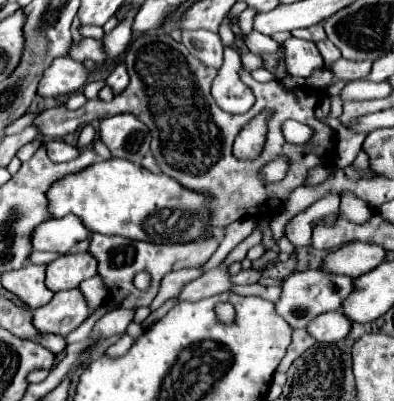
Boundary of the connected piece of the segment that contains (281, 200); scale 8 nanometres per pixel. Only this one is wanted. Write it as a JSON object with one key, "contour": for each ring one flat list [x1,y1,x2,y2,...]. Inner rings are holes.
{"contour":[[167,30,139,34,125,52,125,64,131,68,131,82,127,90,121,92,121,96,115,96,111,102,103,102,99,98,89,100,75,112,67,110,65,106,49,108,33,120,39,134,45,138,63,138,67,134,75,134,85,124,91,124,95,120,103,120,125,112,139,116,139,120,153,134,151,152,155,156,157,166,163,170,163,174,175,178,179,184,185,184,187,188,193,188,197,192,211,194,213,196,211,224,219,228,225,228,231,222,245,216,269,214,269,212,259,212,263,204,267,204,271,210,281,208,289,200,289,194,297,186,303,186,311,168,329,166,329,164,331,168,335,166,335,160,333,160,335,156,331,154,335,148,335,130,315,120,313,112,315,112,319,94,313,88,301,86,295,90,287,90,283,84,277,84,277,80,261,84,261,82,255,82,247,70,241,70,239,72,241,80,253,90,257,100,253,108,245,114,235,116,235,114,223,112,221,108,217,108,211,96,213,68,199,62,181,42,175,42,167,34],[263,110,273,112,269,118,265,146,251,164,243,164,243,160,233,156,233,140,239,134,239,130],[289,118,309,124,313,130,313,136,309,140,309,164,305,162,305,156,307,156,305,146,287,144,287,140,281,134,281,124],[279,154,285,154,291,158,289,174,277,184,261,182,259,168]]}

